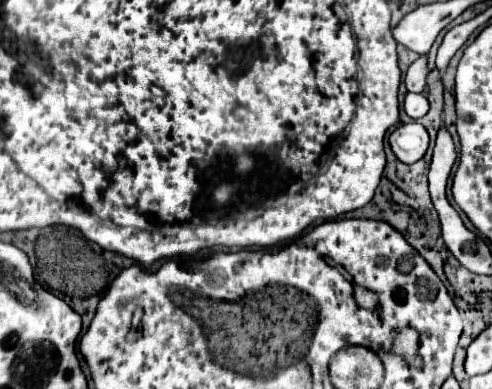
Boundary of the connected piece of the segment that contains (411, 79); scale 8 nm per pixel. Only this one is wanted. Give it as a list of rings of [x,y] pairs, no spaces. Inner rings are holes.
[[[423,55],[412,63],[407,71],[405,83],[409,92],[422,93],[426,87],[428,73],[428,58]]]

